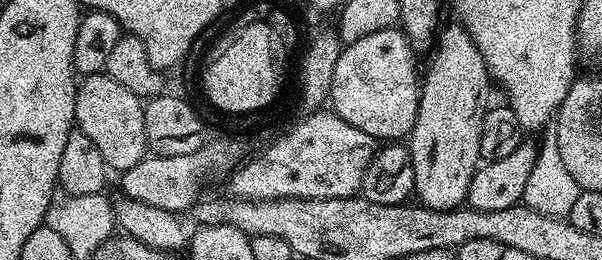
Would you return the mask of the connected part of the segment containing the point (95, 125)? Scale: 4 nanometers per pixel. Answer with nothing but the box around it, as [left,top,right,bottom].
[75,74,149,174]

